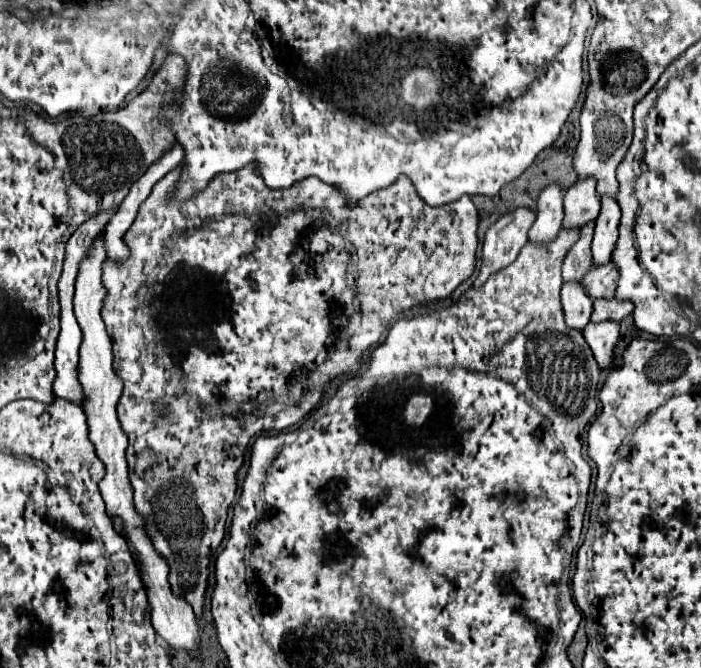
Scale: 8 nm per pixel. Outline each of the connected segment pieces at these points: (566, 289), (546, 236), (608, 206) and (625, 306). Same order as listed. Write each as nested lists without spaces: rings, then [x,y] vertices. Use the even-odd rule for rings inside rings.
[[[567,281],[561,287],[561,303],[565,311],[565,323],[571,329],[583,329],[589,323],[589,315],[593,311],[593,299],[587,295],[587,289],[581,281]]]
[[[549,183],[539,193],[537,219],[529,229],[529,241],[547,243],[553,241],[563,223],[563,187],[559,183]]]
[[[603,195],[601,213],[595,219],[595,237],[593,237],[593,263],[603,265],[611,261],[611,253],[617,241],[617,225],[619,225],[621,209],[615,197]]]
[[[617,297],[611,299],[595,299],[595,311],[591,315],[591,321],[621,321],[629,313],[633,313],[633,303],[631,301],[619,301]]]

